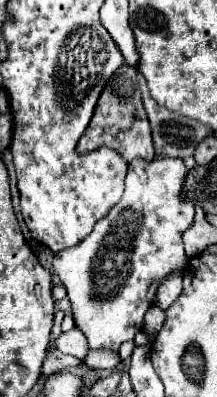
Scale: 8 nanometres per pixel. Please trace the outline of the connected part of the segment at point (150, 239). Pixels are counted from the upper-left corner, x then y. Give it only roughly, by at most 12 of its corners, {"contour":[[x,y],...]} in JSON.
{"contour":[[134,159],[120,203],[54,257],[90,349],[142,329],[188,265],[182,159]]}

